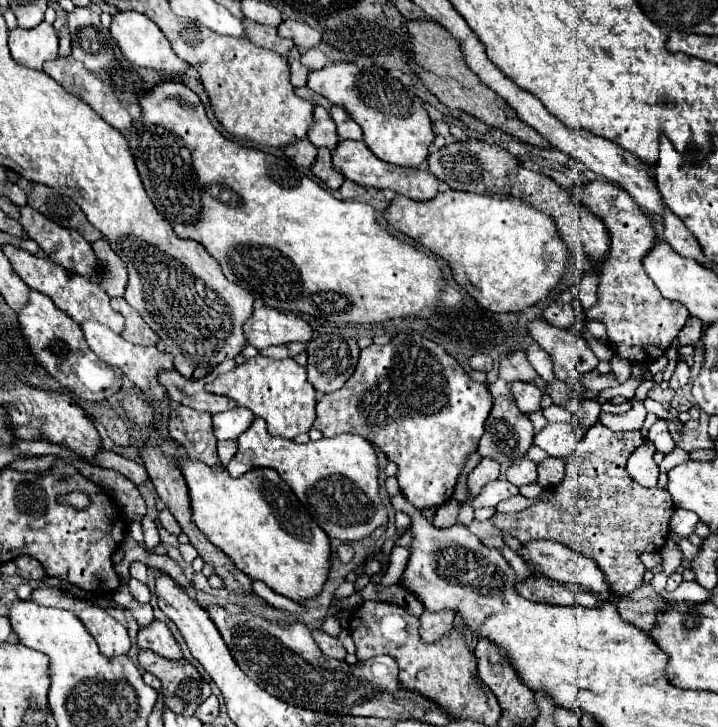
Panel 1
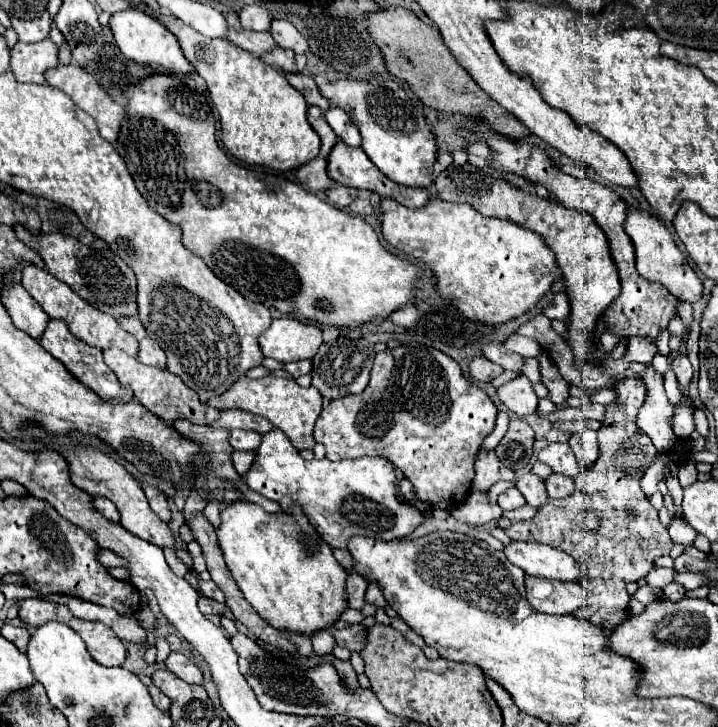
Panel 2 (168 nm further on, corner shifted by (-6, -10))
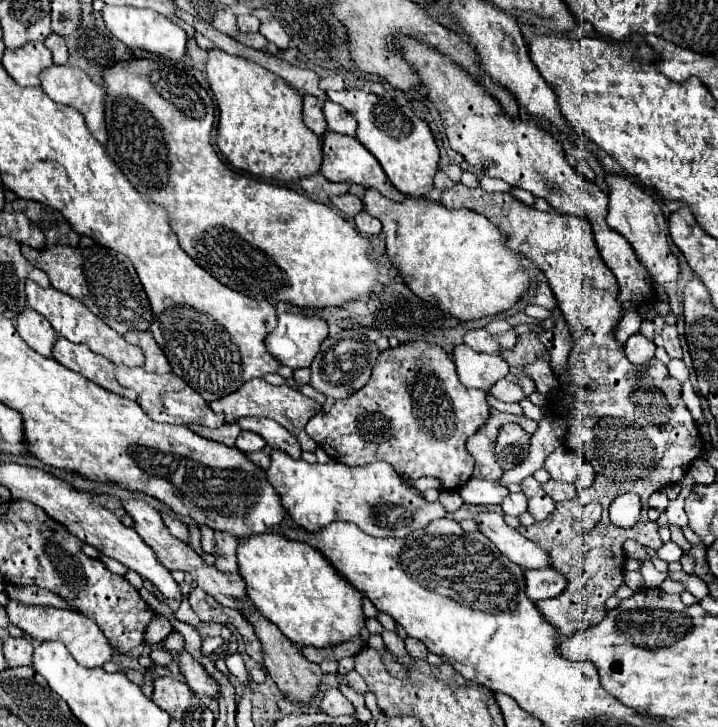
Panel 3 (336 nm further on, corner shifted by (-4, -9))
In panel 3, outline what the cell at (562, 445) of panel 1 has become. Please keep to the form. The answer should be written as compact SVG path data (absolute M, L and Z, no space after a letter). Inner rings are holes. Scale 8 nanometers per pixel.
M560 445L544 461L544 469L550 473L552 479L562 481L562 483L572 483L572 485L576 485L576 475L580 467L582 467L582 457L564 445Z

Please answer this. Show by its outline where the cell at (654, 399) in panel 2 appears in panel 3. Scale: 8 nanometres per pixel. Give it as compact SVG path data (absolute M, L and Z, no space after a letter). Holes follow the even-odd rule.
M640 331L630 335L626 341L626 357L636 365L644 365L646 361L650 361L654 357L654 349L656 345L650 339L646 339Z

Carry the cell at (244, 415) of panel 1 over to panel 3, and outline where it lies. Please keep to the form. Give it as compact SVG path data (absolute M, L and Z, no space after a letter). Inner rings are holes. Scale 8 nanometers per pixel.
M242 431L242 433L238 435L238 439L236 439L236 447L238 447L240 451L244 451L244 453L252 453L252 451L264 449L264 447L266 447L266 441L264 441L260 435L252 433L252 431Z

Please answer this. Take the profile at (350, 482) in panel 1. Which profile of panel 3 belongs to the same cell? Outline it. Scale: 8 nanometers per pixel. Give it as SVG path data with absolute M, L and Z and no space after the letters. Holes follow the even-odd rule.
M274 449L268 481L280 493L288 515L308 531L318 531L332 521L350 521L372 537L406 537L434 519L446 517L446 509L440 503L428 503L388 463L380 461L366 467L348 467L336 461L310 465Z

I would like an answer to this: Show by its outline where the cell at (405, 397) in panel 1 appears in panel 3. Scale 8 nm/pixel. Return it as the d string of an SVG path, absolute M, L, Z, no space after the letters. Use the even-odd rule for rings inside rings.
M412 341L382 351L370 381L352 397L336 401L328 413L314 415L306 425L306 433L338 463L360 467L386 461L408 481L428 475L440 479L450 491L458 491L472 477L474 469L474 457L466 451L466 439L474 435L488 417L490 407L486 403L486 393L482 389L468 389L460 383L450 355L440 345Z

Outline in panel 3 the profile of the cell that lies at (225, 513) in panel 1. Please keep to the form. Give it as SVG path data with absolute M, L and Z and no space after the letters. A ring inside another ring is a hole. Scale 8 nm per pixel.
M274 529L242 541L238 547L238 569L246 581L252 605L292 643L318 649L336 647L360 635L366 623L362 595L332 569L322 553L306 543L290 541Z

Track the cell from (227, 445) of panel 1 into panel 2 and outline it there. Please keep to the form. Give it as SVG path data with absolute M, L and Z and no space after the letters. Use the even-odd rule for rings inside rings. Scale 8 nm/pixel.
M248 450L248 452L232 452L232 464L234 464L234 468L236 468L236 472L240 474L240 476L244 476L244 472L248 472L248 468L250 468L250 462L254 460L254 452L252 450Z

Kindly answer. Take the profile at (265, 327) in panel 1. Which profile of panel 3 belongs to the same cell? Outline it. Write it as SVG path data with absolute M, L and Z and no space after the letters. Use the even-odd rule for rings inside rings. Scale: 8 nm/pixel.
M282 313L276 329L266 337L266 349L286 367L310 367L320 343L328 337L328 323L318 315Z

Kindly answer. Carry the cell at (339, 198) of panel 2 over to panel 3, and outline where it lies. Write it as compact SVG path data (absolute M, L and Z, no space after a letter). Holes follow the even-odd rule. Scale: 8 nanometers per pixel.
M346 193L346 195L340 195L340 197L332 197L332 203L342 211L342 213L346 213L348 217L356 217L358 213L362 213L362 201L358 199L358 197L354 197L354 195L350 195L350 193Z

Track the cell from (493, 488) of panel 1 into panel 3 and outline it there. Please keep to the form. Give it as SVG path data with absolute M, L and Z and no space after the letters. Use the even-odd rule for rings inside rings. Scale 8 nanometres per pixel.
M510 493L502 501L502 509L506 515L522 515L526 513L526 497L522 493Z

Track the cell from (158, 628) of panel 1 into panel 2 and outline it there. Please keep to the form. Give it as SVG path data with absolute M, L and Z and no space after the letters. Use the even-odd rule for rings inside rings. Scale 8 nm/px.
M170 652L170 656L166 658L166 668L170 672L174 672L178 678L182 678L184 682L190 684L202 684L202 672L196 668L196 664L192 660L188 660L184 654L180 652Z

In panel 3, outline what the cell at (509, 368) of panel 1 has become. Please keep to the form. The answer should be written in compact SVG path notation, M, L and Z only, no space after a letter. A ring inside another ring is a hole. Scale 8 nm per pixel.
M472 329L464 335L464 343L470 345L474 351L482 351L482 353L498 353L500 345L492 339L492 335L486 329Z

